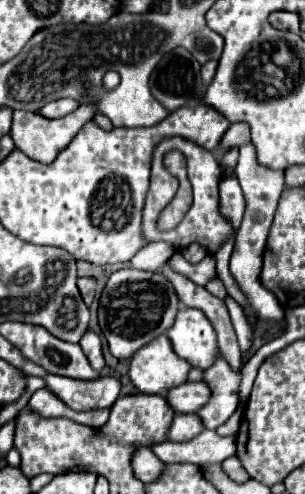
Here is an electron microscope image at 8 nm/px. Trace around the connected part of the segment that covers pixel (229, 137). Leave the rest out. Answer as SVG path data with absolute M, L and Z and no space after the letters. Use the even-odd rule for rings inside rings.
M233 122L229 126L229 130L225 132L219 148L221 150L227 150L227 148L233 148L233 146L241 146L245 142L251 140L251 128L249 124L243 124L243 122Z

